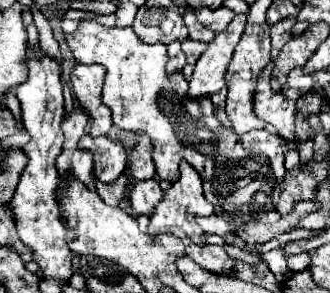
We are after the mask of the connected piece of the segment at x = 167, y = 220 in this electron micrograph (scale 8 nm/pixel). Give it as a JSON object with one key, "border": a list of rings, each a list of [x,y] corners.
{"border":[[[183,161],[183,165],[179,167],[179,179],[171,183],[171,187],[163,193],[163,201],[159,201],[159,205],[155,207],[155,213],[151,213],[149,235],[161,235],[161,233],[167,233],[169,227],[177,227],[177,229],[185,231],[187,237],[193,239],[197,245],[203,245],[203,229],[195,223],[193,217],[211,215],[211,213],[213,213],[213,205],[205,199],[199,173],[187,161]]]}

